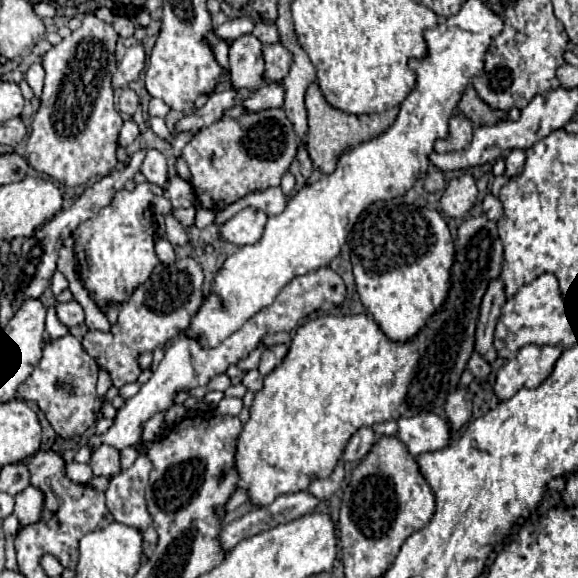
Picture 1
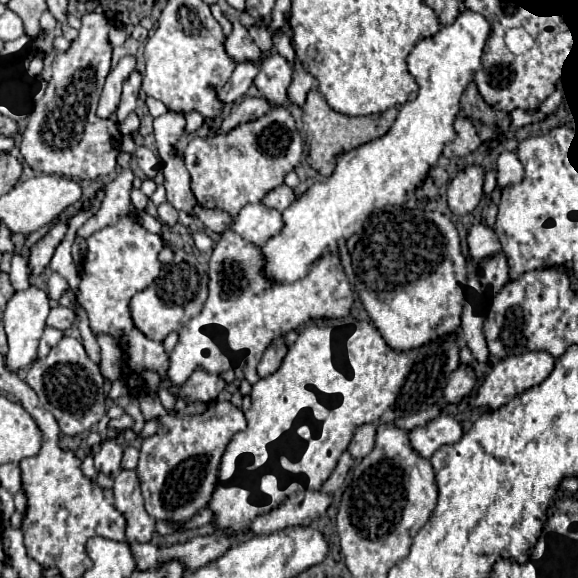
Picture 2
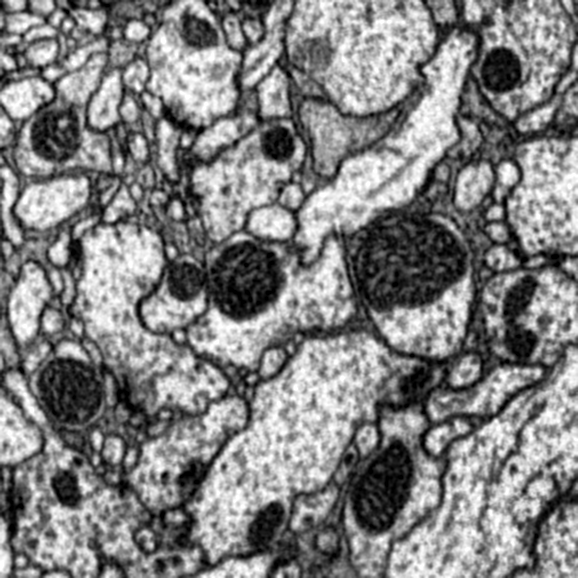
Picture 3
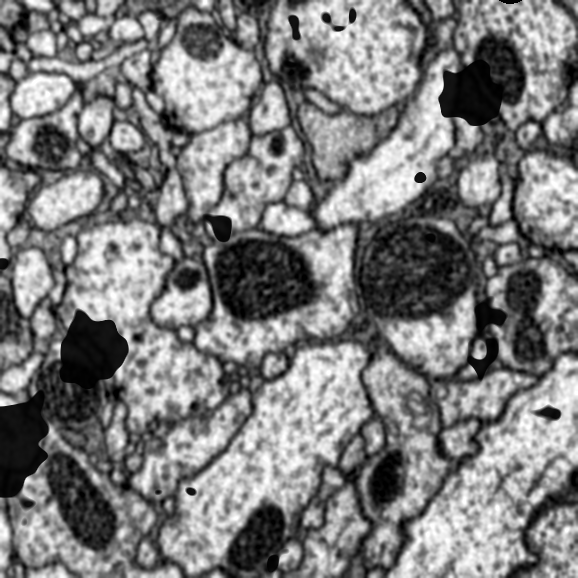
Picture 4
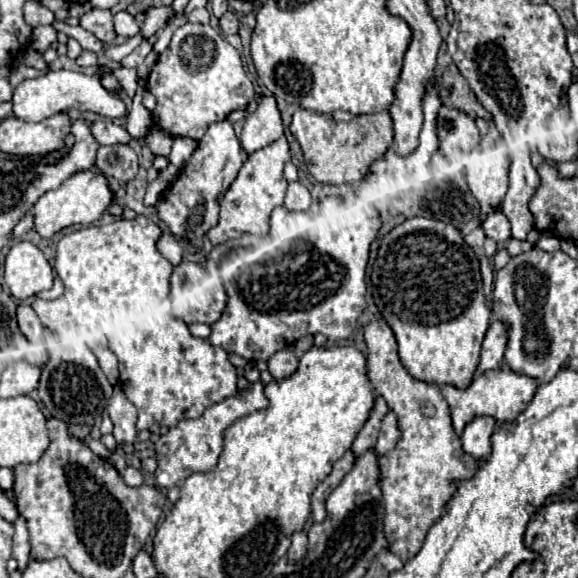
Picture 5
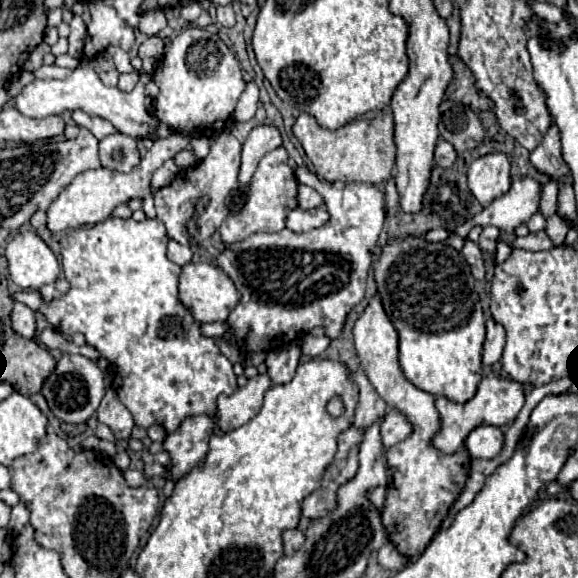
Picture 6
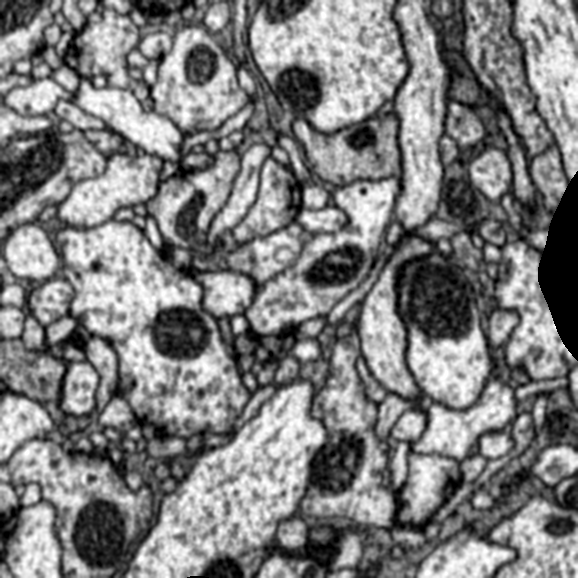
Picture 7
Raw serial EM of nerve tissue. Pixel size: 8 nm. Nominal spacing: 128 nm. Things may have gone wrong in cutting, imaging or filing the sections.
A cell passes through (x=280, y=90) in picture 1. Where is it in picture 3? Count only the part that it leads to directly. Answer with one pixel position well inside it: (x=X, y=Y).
(x=226, y=131)

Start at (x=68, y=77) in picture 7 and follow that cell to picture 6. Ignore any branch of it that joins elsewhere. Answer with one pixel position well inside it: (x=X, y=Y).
(x=48, y=72)

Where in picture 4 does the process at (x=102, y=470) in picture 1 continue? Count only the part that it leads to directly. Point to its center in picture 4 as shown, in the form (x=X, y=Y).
(x=117, y=438)

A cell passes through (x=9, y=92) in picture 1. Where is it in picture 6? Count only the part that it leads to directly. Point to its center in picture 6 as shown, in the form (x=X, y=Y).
(x=84, y=90)

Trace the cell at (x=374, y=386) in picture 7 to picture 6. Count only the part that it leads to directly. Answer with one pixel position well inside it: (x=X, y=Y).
(x=370, y=408)

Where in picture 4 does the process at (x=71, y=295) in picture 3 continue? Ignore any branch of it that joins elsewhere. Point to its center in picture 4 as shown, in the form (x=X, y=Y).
(x=69, y=247)

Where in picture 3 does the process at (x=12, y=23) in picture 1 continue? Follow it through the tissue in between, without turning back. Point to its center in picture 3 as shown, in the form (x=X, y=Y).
(x=41, y=1)

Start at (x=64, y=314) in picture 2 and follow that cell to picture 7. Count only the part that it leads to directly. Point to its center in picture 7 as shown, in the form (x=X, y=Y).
(x=11, y=321)

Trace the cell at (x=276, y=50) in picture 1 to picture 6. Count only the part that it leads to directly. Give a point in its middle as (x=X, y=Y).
(x=264, y=138)

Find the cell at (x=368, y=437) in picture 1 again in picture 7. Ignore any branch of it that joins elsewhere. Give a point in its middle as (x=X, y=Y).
(x=411, y=426)

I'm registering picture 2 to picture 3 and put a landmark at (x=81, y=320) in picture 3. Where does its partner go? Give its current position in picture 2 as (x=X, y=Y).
(x=81, y=320)

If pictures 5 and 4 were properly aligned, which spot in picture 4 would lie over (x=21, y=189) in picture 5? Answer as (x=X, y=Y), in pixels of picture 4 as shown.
(x=26, y=187)

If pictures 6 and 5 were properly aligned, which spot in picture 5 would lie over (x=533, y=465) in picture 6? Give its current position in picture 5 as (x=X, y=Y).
(x=538, y=463)

